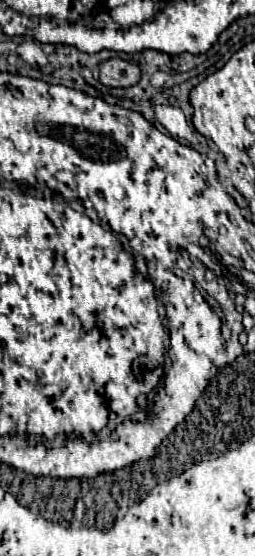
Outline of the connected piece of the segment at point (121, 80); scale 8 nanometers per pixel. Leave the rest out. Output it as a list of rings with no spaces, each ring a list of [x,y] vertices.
[[[112,58],[100,64],[100,82],[112,88],[126,88],[134,86],[140,80],[142,72],[140,66],[122,58]]]

